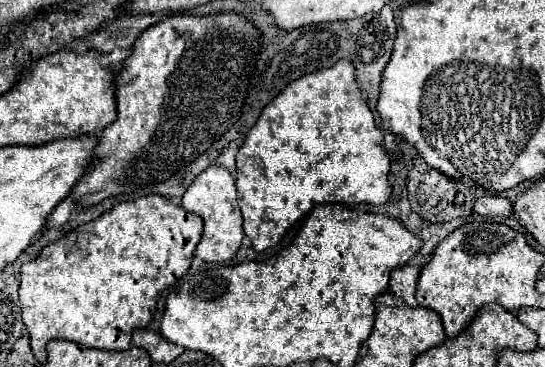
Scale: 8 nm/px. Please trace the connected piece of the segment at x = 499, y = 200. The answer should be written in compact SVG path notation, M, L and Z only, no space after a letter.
M484 196L475 201L473 210L481 216L509 217L512 215L513 205L503 197Z

